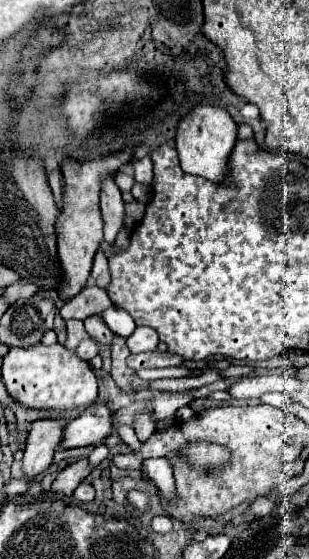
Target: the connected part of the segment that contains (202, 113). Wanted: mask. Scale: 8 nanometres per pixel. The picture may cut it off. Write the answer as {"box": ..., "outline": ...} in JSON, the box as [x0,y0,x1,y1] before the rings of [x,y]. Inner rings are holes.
{"box":[177,105,237,185],"outline":[[[197,105],[191,115],[187,115],[177,129],[177,153],[181,159],[181,169],[191,175],[209,179],[215,185],[227,183],[229,179],[229,159],[237,143],[237,125],[223,109]]]}

